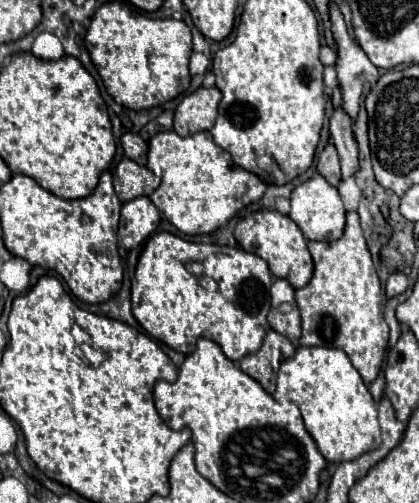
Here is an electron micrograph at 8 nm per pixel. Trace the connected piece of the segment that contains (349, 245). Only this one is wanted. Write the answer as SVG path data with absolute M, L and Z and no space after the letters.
M357 212L347 214L343 238L337 242L309 242L315 272L305 288L295 292L301 312L301 346L327 346L343 350L369 384L377 378L387 350L389 326L381 312L381 284L367 250Z

